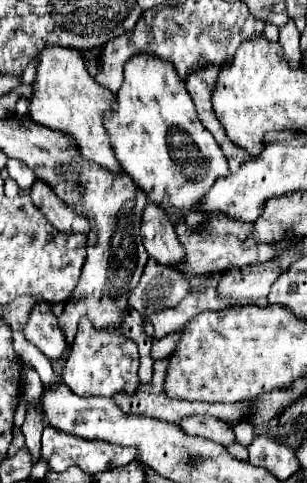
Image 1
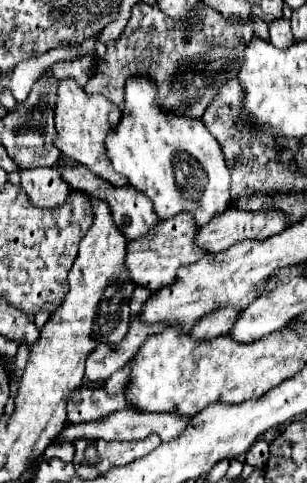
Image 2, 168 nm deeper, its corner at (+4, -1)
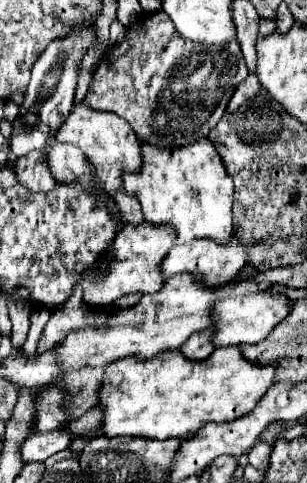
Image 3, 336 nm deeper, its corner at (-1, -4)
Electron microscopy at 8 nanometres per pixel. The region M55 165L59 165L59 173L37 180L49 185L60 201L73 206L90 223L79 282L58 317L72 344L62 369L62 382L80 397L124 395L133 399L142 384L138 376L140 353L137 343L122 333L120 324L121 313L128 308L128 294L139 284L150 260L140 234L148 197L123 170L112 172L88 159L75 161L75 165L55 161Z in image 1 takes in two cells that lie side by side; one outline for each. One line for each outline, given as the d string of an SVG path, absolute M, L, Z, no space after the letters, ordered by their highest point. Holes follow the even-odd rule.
M88 159L75 161L75 165L55 161L55 165L59 165L59 173L49 173L47 177L37 177L37 180L49 185L60 201L73 206L77 214L90 223L86 258L79 282L66 301L63 314L58 317L59 325L72 342L80 319L84 317L90 318L99 329L120 328L121 313L128 308L128 294L139 284L150 260L140 234L148 197L123 170L112 172Z
M84 317L80 319L76 337L71 344L71 352L66 356L64 369L62 369L62 382L65 382L73 393L80 397L100 396L115 398L118 395L124 395L129 399L133 399L138 394L138 387L142 384L138 376L140 353L137 343L130 337L126 337L121 328L105 327L104 329L99 329L94 326L94 322L91 322L90 318Z

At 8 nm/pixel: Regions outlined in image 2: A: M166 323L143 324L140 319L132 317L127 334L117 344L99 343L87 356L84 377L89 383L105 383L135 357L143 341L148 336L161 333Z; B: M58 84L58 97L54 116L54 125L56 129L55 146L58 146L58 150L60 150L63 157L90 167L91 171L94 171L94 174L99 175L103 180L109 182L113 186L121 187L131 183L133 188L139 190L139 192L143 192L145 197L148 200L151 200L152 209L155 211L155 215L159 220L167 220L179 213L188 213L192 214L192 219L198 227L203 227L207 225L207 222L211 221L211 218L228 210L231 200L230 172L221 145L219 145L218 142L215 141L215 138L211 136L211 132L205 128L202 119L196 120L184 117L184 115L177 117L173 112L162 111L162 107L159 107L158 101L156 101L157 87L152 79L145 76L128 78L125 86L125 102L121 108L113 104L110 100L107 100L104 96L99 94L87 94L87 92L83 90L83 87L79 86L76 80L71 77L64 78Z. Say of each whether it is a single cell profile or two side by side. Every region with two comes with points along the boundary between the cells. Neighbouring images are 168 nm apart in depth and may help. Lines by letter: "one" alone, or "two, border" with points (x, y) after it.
A: one
B: two, border (121, 108), (118, 124), (105, 139), (105, 147), (112, 168), (128, 182)

